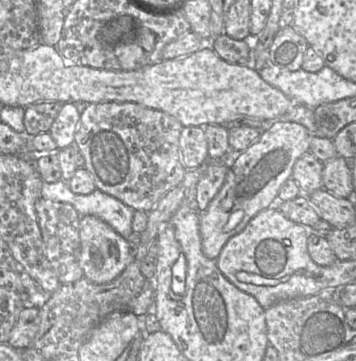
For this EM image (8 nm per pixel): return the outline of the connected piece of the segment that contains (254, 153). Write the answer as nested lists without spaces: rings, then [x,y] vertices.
[[[274,121],[272,126],[262,131],[258,140],[245,151],[232,152],[230,150],[222,160],[210,160],[225,162],[229,170],[219,192],[207,208],[200,212],[199,230],[202,251],[206,257],[216,260],[225,243],[232,236],[240,233],[257,213],[277,204],[279,189],[287,179],[291,178],[295,162],[309,151],[310,138],[309,130],[298,123]]]

